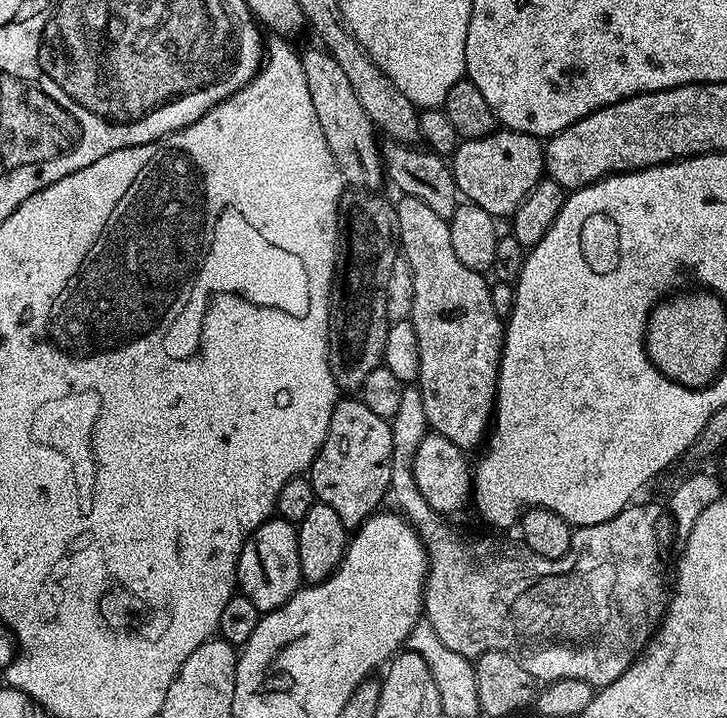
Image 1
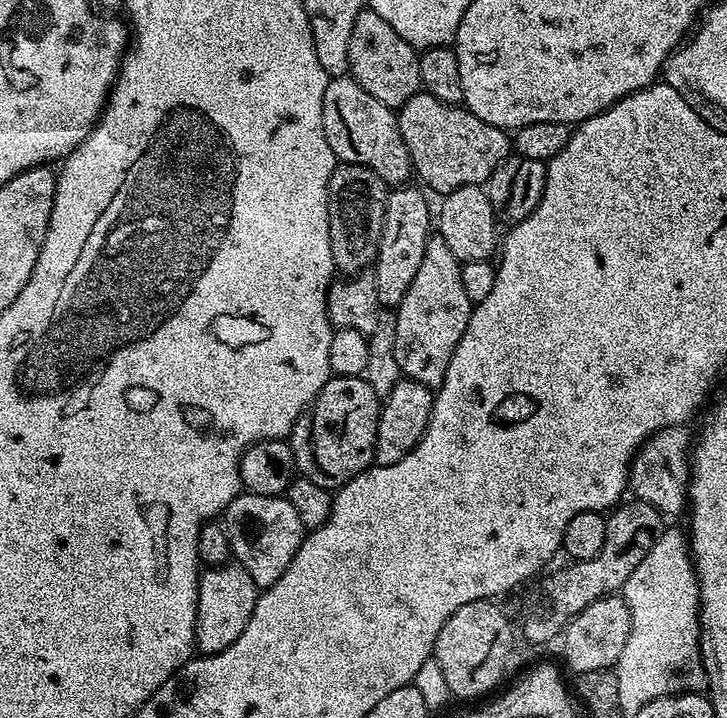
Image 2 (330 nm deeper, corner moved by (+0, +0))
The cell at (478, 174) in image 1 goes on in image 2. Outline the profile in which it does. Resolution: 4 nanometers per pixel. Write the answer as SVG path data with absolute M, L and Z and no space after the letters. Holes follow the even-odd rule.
M423 90L414 94L410 102L399 108L398 119L406 150L410 150L413 173L417 177L420 175L419 183L425 189L433 188L439 194L447 194L471 184L483 185L490 178L490 174L494 174L496 167L510 155L510 136L505 129L490 126L490 122L482 122L482 118L478 118L467 108L442 102Z

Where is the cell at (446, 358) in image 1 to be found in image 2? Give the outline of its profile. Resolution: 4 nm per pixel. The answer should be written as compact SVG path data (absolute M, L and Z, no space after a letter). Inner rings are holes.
M438 234L429 235L428 245L422 254L422 266L406 290L406 298L395 308L396 333L394 334L394 358L398 358L401 377L422 382L433 390L442 386L450 358L466 334L474 305L466 298L462 287L460 266L462 261L450 254L450 246Z

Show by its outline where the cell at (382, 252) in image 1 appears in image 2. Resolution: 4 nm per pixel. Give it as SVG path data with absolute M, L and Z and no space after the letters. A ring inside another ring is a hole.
M337 163L328 183L328 229L332 262L341 273L355 274L375 261L384 225L388 192L382 178L361 164Z

